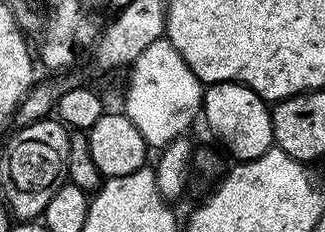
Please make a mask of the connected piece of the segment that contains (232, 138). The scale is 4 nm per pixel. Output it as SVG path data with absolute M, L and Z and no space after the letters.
M226 80L220 84L208 84L203 89L201 113L207 119L211 132L227 147L227 152L236 161L261 158L274 145L273 122L268 101L260 98L248 84Z

